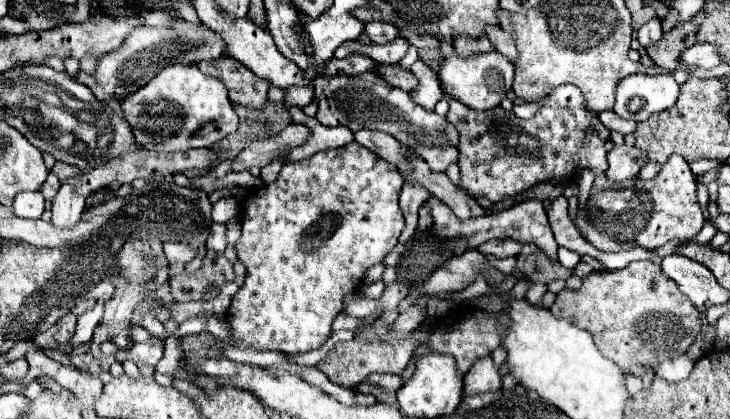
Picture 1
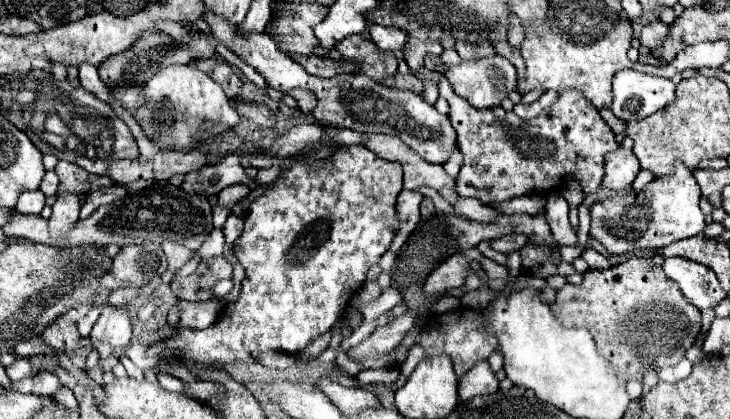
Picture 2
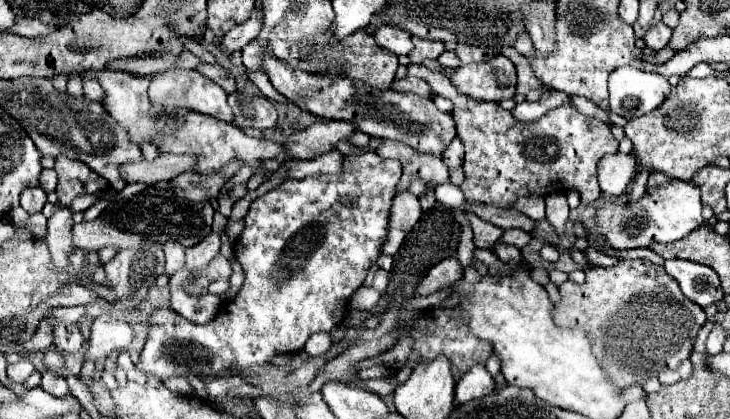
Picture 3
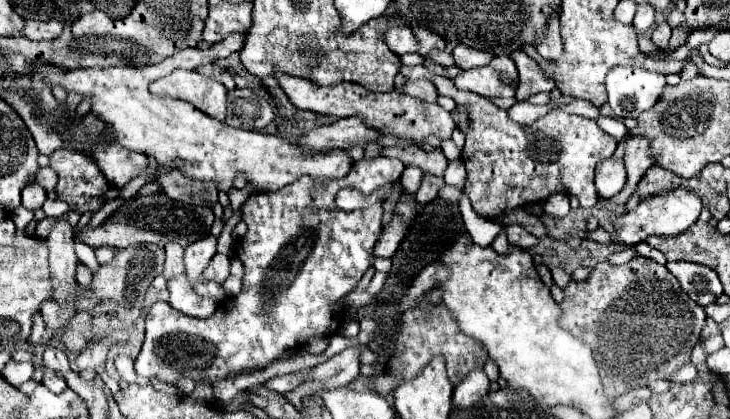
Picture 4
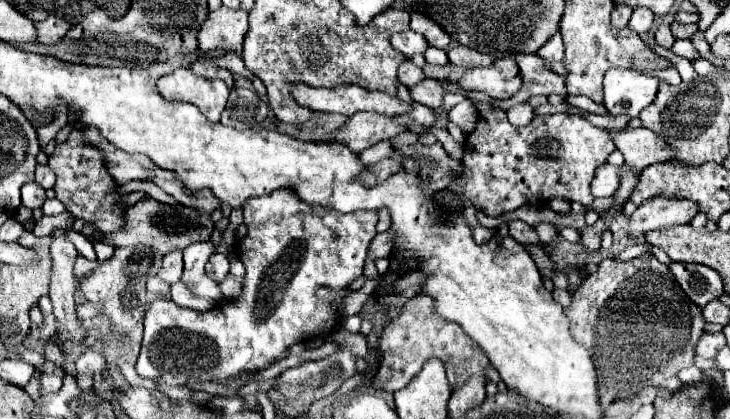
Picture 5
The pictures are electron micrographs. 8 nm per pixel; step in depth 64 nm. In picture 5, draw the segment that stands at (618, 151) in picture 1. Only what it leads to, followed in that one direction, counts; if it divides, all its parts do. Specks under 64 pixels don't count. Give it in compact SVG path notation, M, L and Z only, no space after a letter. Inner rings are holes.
M602 164L592 180L592 196L594 198L604 198L604 196L612 196L616 192L620 184L620 176L618 176L618 166L610 166L610 164Z

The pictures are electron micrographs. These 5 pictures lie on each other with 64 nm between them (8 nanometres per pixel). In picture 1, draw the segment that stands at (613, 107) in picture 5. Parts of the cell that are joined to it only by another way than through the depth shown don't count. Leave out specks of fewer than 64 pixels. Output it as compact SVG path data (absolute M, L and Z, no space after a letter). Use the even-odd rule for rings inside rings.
M630 74L616 86L614 112L624 120L642 122L654 112L668 110L678 100L680 86L672 74Z

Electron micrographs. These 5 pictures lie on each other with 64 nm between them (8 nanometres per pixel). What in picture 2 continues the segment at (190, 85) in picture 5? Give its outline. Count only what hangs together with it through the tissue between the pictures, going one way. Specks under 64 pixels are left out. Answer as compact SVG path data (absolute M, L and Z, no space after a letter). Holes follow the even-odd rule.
M176 64L160 70L150 78L144 94L146 104L138 108L134 118L142 126L144 134L160 148L190 150L202 138L219 134L222 128L234 128L240 120L222 86L194 66Z

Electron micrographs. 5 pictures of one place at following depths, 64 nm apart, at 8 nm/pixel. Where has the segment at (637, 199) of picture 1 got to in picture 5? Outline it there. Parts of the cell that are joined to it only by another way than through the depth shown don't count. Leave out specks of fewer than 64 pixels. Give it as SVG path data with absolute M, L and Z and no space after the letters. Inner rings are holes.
M652 198L642 202L636 212L630 216L630 236L640 236L650 230L672 228L678 224L690 224L696 216L698 206L688 200L678 198Z

